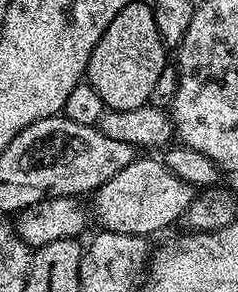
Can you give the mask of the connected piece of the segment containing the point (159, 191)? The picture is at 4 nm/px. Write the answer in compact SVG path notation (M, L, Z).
M137 157L134 158L131 165L127 165L127 169L115 173L115 177L111 177L111 181L107 181L98 191L92 192L93 207L91 203L91 209L92 212L94 209L98 221L101 222L100 226L104 230L153 237L156 231L171 226L176 219L178 222L184 216L185 210L189 208L194 198L194 187L187 185L187 181L175 177L175 173L171 173L171 169L167 169L160 158L141 159L141 157Z

